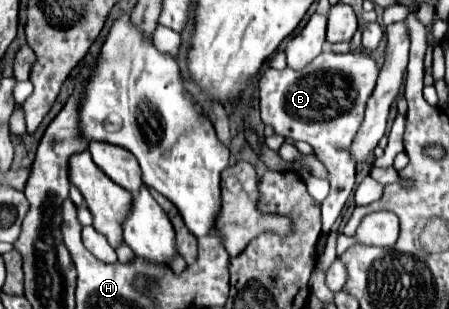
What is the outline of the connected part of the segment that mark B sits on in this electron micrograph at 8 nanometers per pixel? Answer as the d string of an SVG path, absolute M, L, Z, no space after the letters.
M324 50L302 70L274 70L268 68L260 82L260 112L264 124L270 124L276 134L292 140L308 142L316 158L328 170L330 194L322 204L322 232L328 234L332 224L336 222L340 210L344 208L352 188L354 188L354 168L356 162L352 158L352 142L362 124L366 102L376 86L378 64L364 52L348 52L334 54Z

